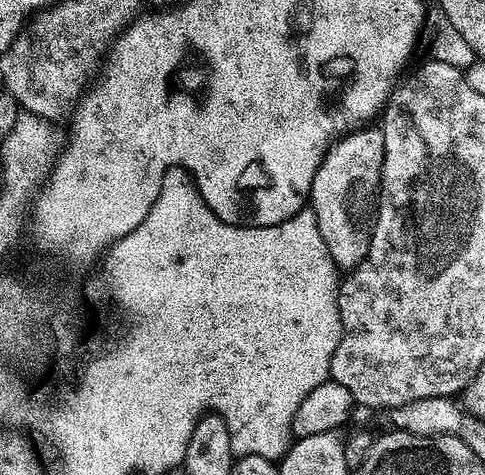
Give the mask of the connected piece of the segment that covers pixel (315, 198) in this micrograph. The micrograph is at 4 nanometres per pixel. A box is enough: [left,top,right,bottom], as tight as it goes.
[310,125,384,269]

